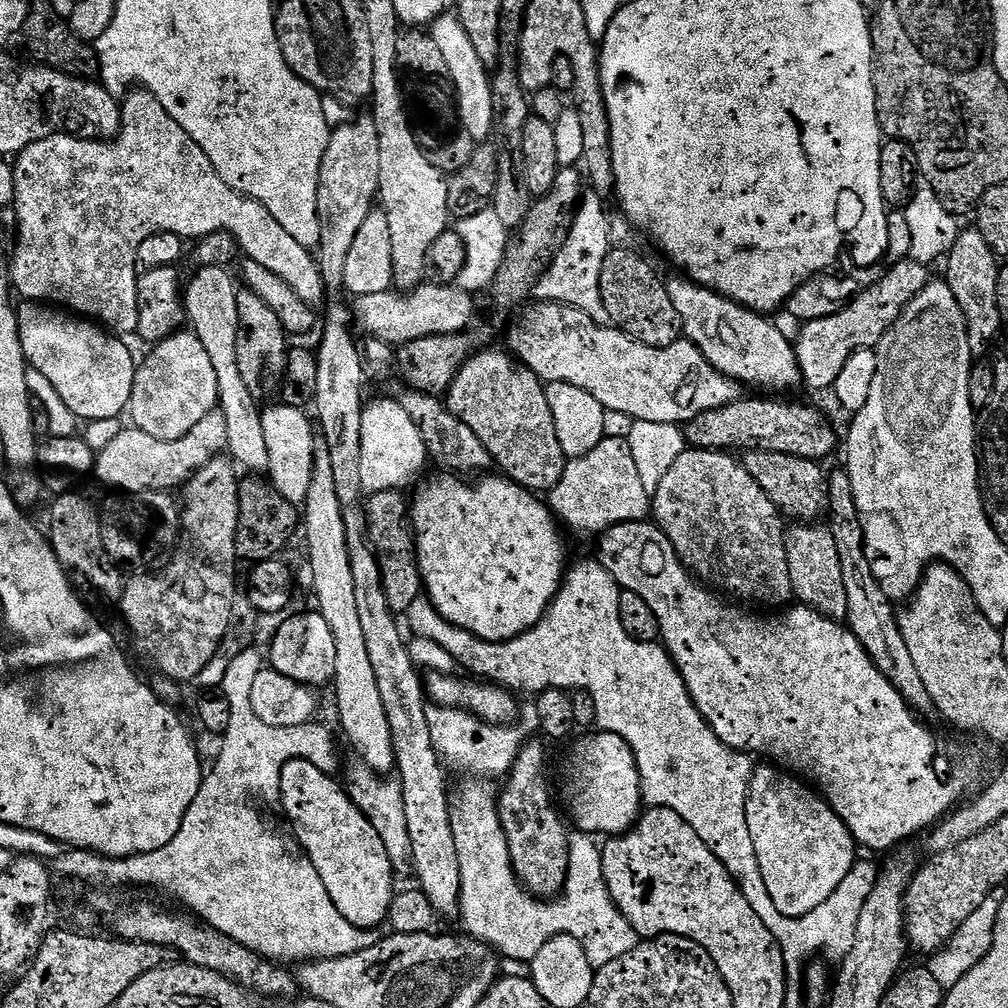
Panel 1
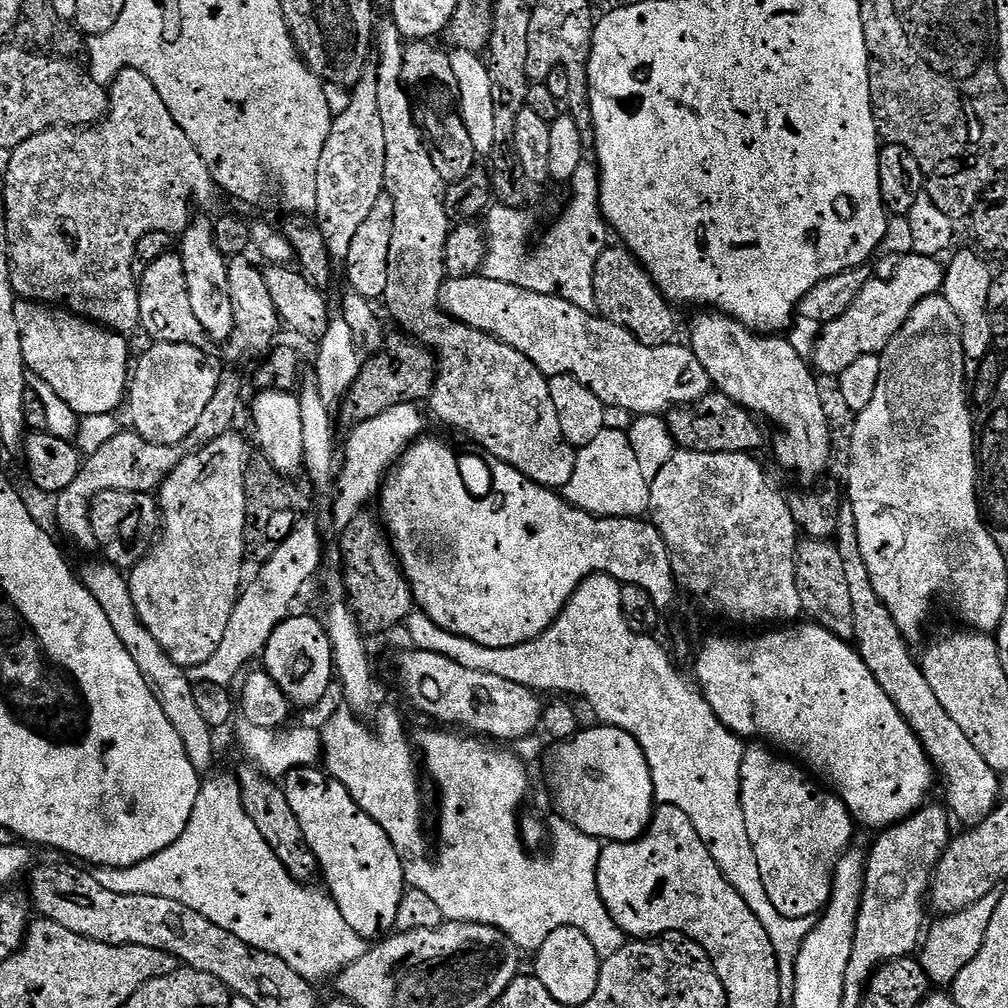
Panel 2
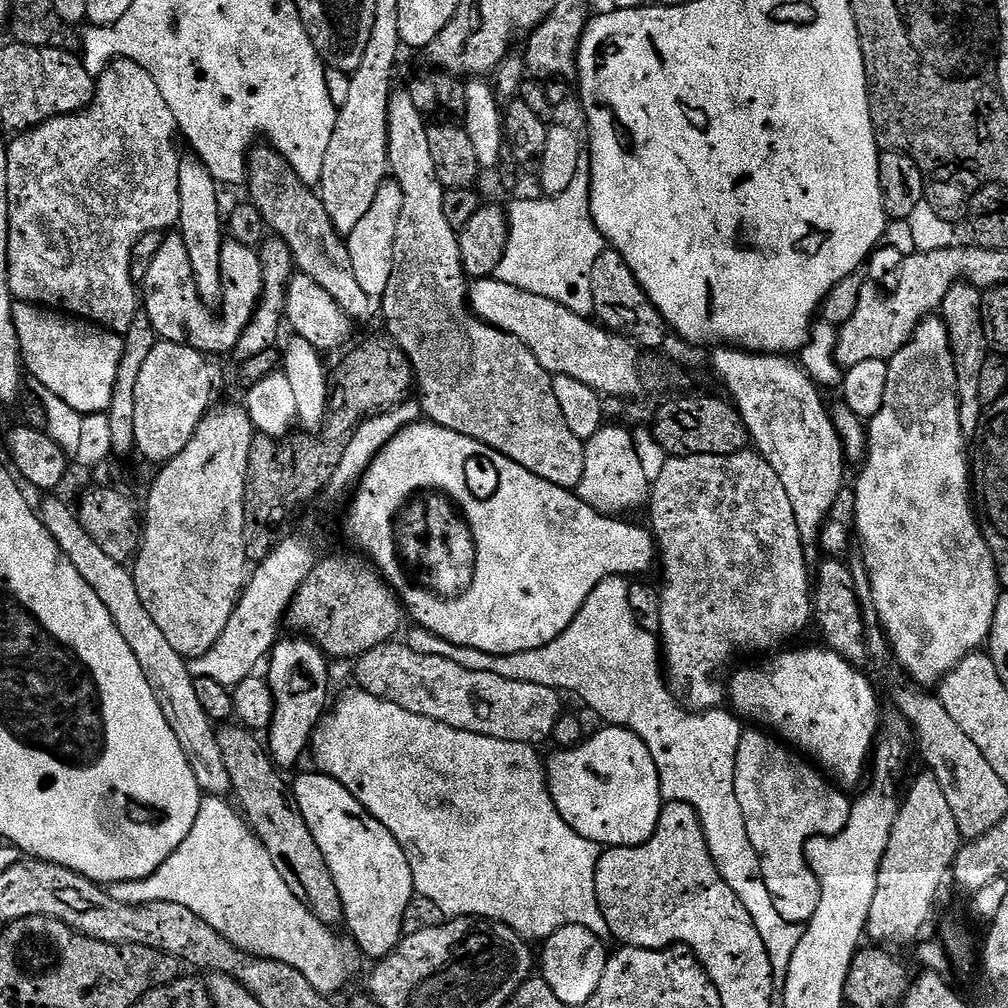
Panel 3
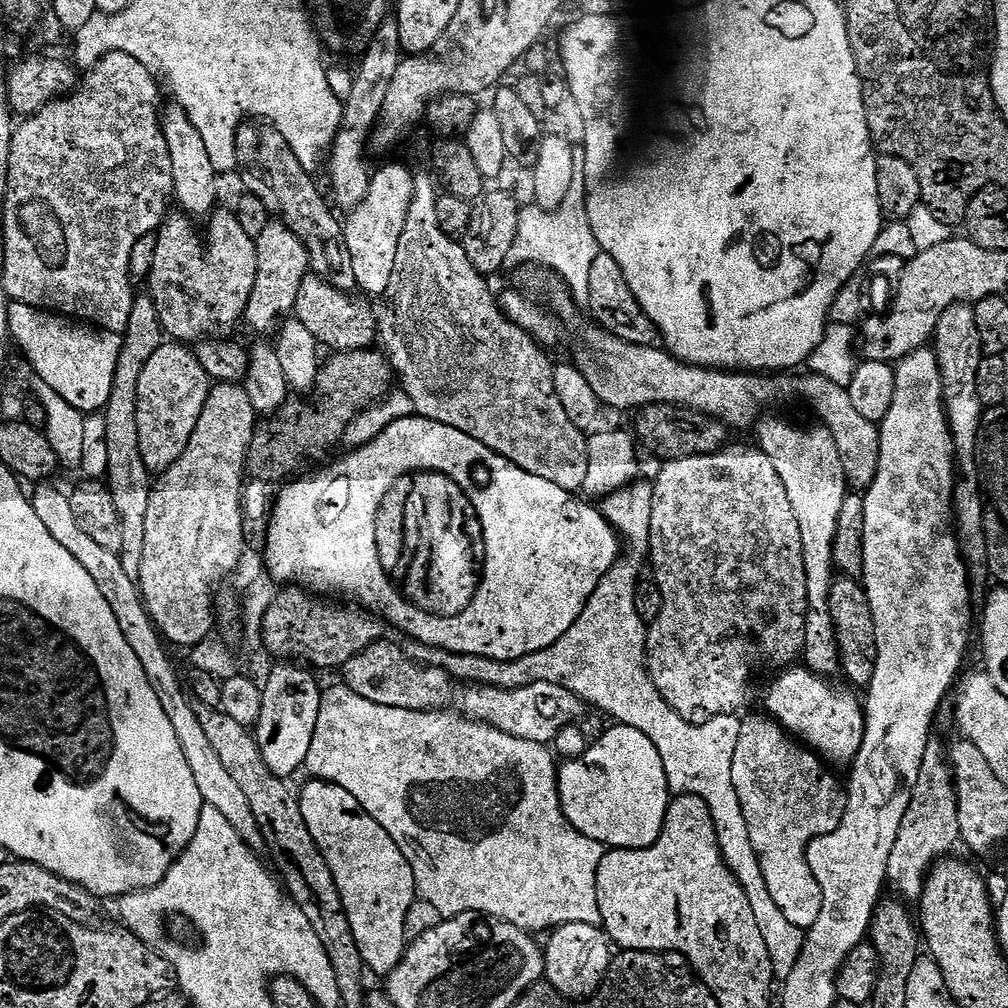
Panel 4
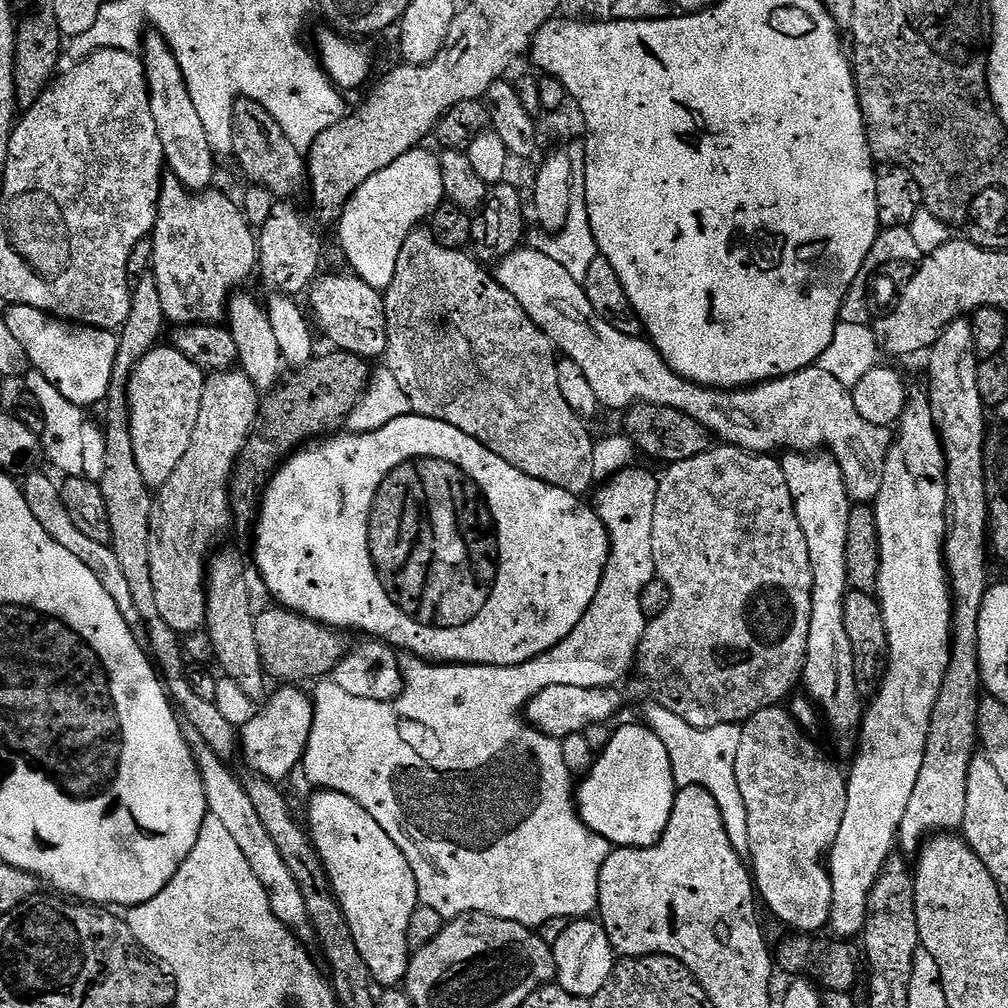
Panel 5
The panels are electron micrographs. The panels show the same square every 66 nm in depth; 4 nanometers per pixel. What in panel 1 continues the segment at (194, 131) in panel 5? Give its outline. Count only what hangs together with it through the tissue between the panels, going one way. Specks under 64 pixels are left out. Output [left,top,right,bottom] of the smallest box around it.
[182,264,270,473]

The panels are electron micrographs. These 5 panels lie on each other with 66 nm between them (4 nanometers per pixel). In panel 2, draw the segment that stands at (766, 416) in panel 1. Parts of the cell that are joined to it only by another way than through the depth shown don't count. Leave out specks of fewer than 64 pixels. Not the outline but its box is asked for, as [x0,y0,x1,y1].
[666,390,765,454]

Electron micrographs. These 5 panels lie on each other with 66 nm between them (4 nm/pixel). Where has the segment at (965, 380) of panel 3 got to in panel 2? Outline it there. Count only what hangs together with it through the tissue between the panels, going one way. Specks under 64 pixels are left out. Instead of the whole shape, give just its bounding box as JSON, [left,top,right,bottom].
[942,248,994,374]

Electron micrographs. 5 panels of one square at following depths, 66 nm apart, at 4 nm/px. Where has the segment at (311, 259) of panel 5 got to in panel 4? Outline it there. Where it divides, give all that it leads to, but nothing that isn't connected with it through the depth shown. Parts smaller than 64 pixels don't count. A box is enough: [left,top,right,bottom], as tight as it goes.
[243,219,310,338]

